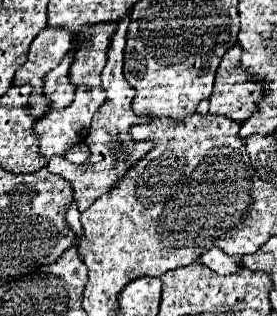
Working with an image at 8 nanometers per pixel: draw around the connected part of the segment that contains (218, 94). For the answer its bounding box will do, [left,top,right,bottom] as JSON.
[209,47,261,123]

